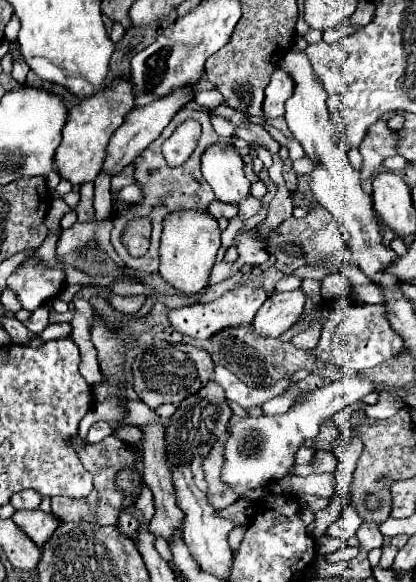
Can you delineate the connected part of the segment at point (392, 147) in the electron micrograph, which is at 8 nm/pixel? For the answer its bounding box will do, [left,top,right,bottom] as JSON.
[358,121,400,183]

